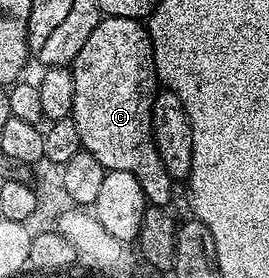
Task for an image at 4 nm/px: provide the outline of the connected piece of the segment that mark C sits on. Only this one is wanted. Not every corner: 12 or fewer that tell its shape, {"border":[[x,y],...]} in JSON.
{"border":[[106,16],[76,54],[81,147],[132,174],[153,207],[174,192],[150,111],[142,20]]}

